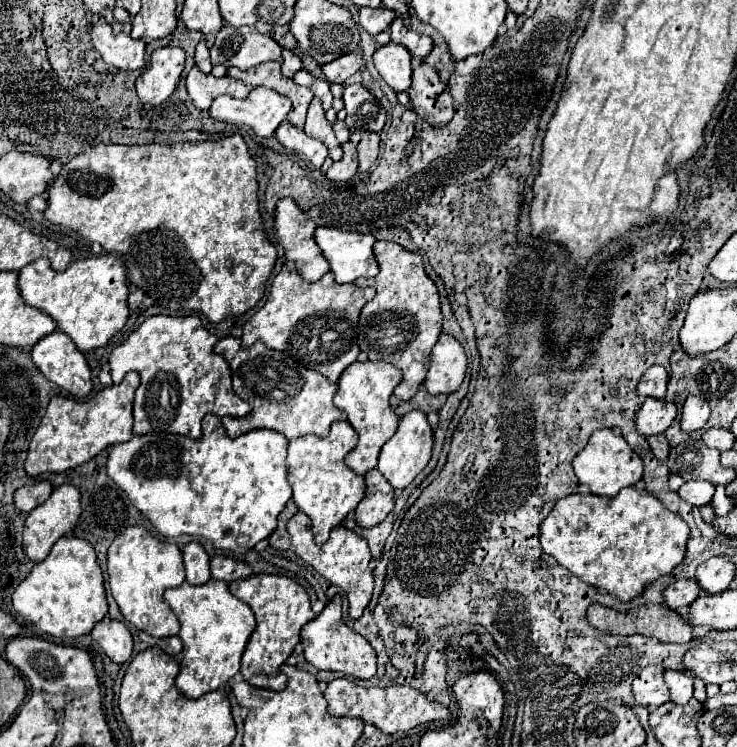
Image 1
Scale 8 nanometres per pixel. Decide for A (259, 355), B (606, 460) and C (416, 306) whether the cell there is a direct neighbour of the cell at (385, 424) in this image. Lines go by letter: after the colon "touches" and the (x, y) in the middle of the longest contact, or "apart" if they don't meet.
A: touches (336, 406)
B: apart
C: touches (394, 366)

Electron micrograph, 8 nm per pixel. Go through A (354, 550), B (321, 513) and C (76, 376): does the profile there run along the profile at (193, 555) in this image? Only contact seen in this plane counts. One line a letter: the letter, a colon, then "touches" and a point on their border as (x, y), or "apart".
A: apart
B: apart
C: apart

